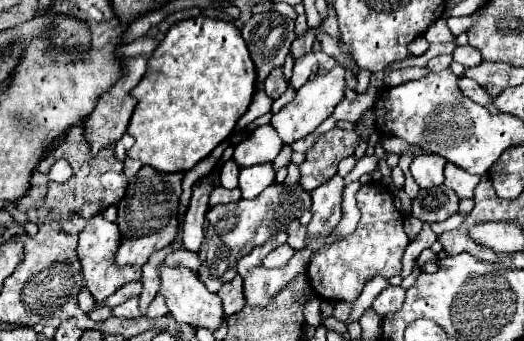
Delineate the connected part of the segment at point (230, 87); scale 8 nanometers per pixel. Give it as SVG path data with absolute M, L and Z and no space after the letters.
M205 16L177 22L151 54L143 80L133 88L137 106L127 132L135 138L135 144L127 156L139 160L141 164L149 164L159 172L187 172L195 168L213 152L213 148L229 138L237 120L247 112L255 94L255 80L255 64L251 62L245 40L233 22Z

